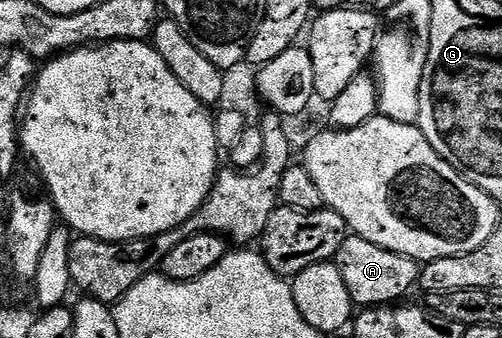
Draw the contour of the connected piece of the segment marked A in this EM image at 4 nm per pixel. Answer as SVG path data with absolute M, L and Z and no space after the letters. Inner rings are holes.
M353 234L342 241L342 249L338 249L334 262L338 273L342 273L342 281L346 281L346 290L350 292L353 304L360 309L399 304L403 300L400 298L412 286L415 288L419 284L422 270L417 260L382 249L382 245L374 245L374 241L366 241Z

